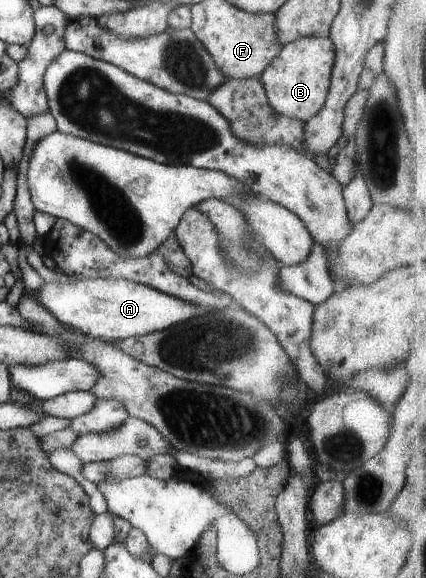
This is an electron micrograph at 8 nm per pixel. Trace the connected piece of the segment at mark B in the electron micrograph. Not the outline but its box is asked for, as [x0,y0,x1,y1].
[257,36,335,123]

